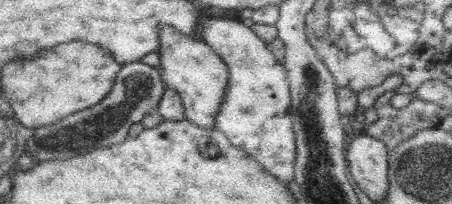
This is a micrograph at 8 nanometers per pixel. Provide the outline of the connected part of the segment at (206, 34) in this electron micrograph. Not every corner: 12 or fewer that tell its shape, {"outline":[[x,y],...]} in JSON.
{"outline":[[241,19],[202,41],[229,82],[215,117],[232,145],[288,186],[295,133],[286,68]]}

